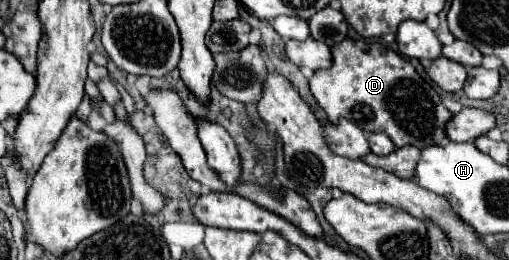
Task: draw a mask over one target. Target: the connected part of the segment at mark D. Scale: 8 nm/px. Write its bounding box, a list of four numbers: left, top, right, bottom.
[310,38,452,150]

